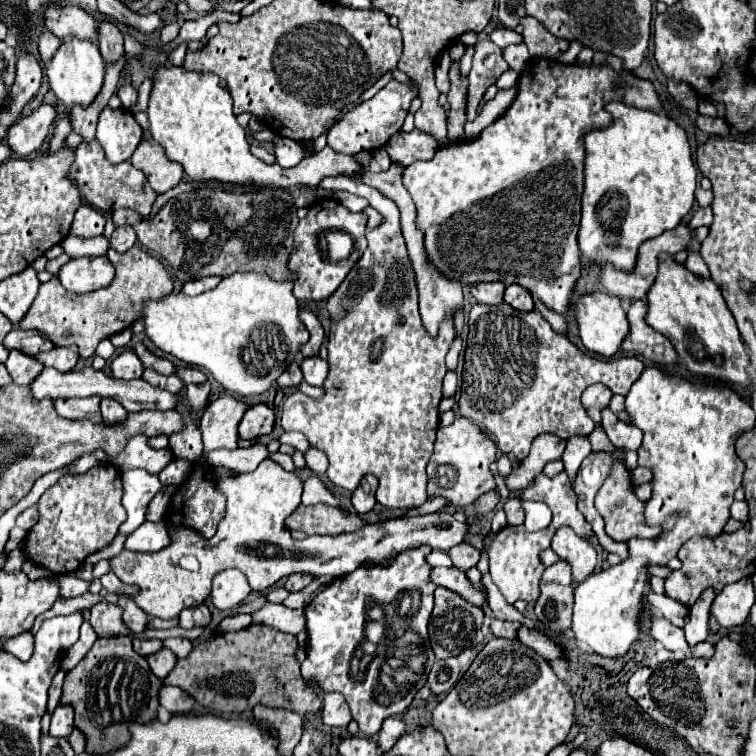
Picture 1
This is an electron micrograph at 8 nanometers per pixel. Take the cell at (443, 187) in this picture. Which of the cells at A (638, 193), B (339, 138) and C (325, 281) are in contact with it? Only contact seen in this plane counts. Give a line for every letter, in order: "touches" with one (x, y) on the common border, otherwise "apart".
A: touches (583, 168)
B: apart
C: apart

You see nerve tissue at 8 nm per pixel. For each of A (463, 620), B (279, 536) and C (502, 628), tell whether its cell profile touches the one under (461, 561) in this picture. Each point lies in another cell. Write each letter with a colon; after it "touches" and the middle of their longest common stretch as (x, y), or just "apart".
A: apart
B: touches (456, 545)
C: apart

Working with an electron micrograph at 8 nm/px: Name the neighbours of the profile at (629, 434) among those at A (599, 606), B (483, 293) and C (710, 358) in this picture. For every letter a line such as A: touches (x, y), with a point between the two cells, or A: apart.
A: touches (642, 434)
B: apart
C: apart

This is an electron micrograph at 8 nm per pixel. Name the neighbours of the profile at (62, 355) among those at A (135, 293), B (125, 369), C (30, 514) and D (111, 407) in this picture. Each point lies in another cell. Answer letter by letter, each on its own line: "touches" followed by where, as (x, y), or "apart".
A: touches (69, 346)
B: apart
C: apart
D: apart

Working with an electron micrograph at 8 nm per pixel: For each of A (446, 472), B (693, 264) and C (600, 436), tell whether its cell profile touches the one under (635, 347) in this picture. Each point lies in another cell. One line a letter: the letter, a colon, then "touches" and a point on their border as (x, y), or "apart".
A: apart
B: apart
C: apart

